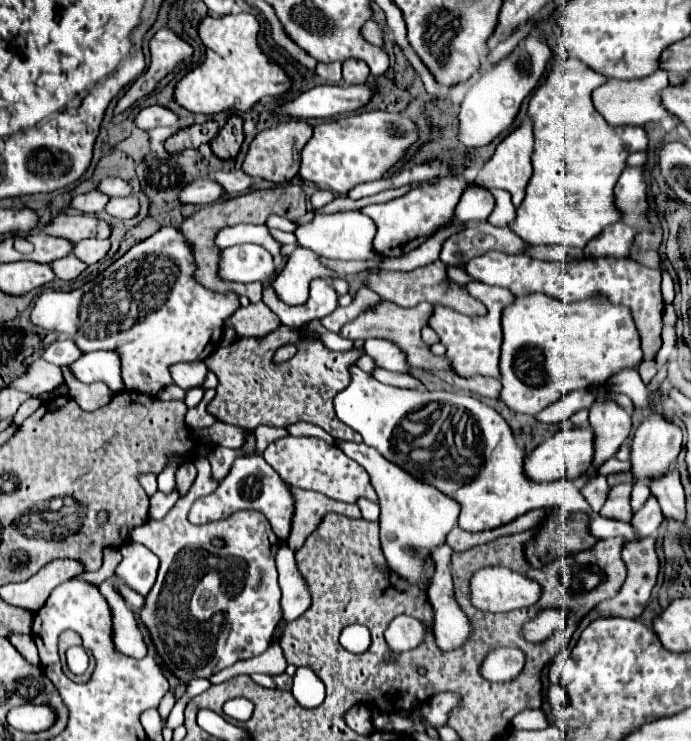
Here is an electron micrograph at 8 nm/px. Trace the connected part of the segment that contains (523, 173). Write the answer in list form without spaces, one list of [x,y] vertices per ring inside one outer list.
[[[526,119],[518,129],[508,133],[498,143],[492,159],[478,173],[476,183],[486,185],[488,189],[500,187],[500,189],[510,191],[512,203],[514,203],[514,207],[518,207],[522,203],[522,199],[524,199],[524,189],[526,189],[526,183],[528,183],[530,175],[532,175],[532,149],[534,149],[534,129],[532,129],[532,121]]]

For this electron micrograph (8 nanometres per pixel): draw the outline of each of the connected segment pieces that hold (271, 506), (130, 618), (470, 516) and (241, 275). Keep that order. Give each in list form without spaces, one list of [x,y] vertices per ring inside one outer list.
[[[244,455],[244,457],[238,457],[232,463],[232,469],[228,471],[228,475],[220,481],[218,489],[212,495],[195,501],[190,509],[190,521],[192,523],[208,523],[208,521],[216,521],[216,519],[228,517],[230,513],[234,513],[238,509],[258,509],[270,521],[272,531],[276,533],[276,537],[282,543],[288,539],[290,517],[292,517],[292,511],[294,511],[294,499],[292,499],[286,483],[264,461],[262,455]]]
[[[114,579],[104,581],[102,585],[98,585],[98,589],[100,593],[104,593],[104,599],[108,601],[112,609],[112,643],[116,645],[116,651],[128,657],[136,657],[136,659],[144,657],[146,643],[142,639],[138,619],[130,611],[130,607],[124,603],[124,599],[118,595],[114,587]]]
[[[350,365],[350,385],[334,397],[336,415],[342,423],[352,427],[364,437],[364,443],[374,447],[388,461],[410,473],[412,477],[434,485],[444,495],[452,497],[460,505],[458,527],[470,533],[496,529],[514,521],[516,517],[540,509],[566,505],[568,511],[588,513],[588,503],[580,495],[578,487],[572,481],[554,481],[554,483],[534,483],[524,477],[524,453],[518,449],[508,423],[480,399],[454,393],[454,391],[418,391],[418,389],[400,389],[376,381],[370,373]]]
[[[242,243],[220,251],[218,273],[222,281],[238,281],[238,283],[264,281],[264,277],[272,275],[274,271],[276,271],[274,257],[260,245]]]

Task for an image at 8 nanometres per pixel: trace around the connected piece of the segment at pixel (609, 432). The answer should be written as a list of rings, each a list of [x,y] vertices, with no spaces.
[[[594,403],[590,409],[590,427],[594,433],[594,459],[586,473],[586,481],[598,475],[598,469],[604,461],[616,455],[620,445],[630,433],[630,413],[626,413],[616,403]]]

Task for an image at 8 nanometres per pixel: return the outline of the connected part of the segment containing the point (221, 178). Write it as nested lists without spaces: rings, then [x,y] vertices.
[[[212,171],[208,179],[216,181],[228,195],[242,193],[252,185],[252,177],[248,177],[242,171]]]

